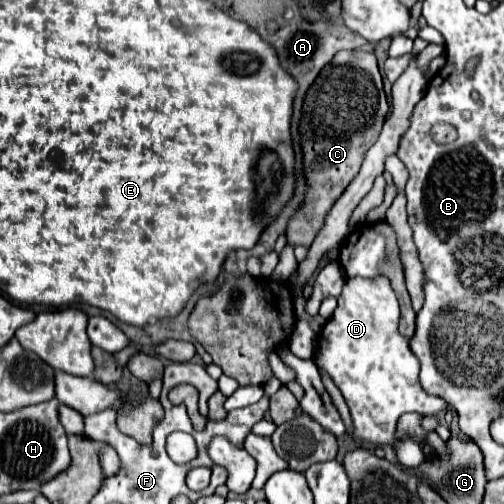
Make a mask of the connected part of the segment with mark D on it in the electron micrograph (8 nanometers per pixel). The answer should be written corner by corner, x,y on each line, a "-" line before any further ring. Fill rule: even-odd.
349,278
339,296
339,306
335,308
331,320
327,320
321,336
317,340
317,352
313,356
315,364
329,372
337,388
341,390
353,420
353,440
361,448
363,444
391,446
395,450
397,462
405,466
419,466
425,458
423,446
411,436
397,438
397,420
405,412
417,412
421,416
437,416
447,412
447,402
439,396
427,394
419,384
419,358
415,358
407,336
399,332
399,302
387,278

